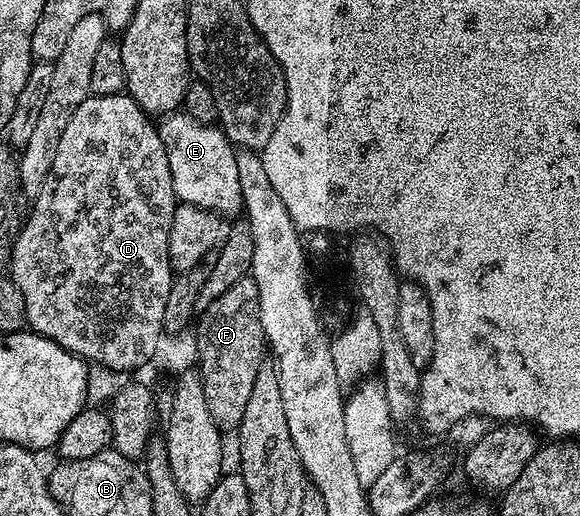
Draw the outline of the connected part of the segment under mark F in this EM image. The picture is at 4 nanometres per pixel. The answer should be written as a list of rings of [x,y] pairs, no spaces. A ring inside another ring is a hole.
[[[252,277],[233,284],[227,292],[204,307],[201,314],[195,335],[197,371],[201,375],[203,396],[217,428],[223,432],[234,431],[241,425],[255,375],[265,360],[263,352],[267,348],[265,330],[259,319],[259,290]]]

